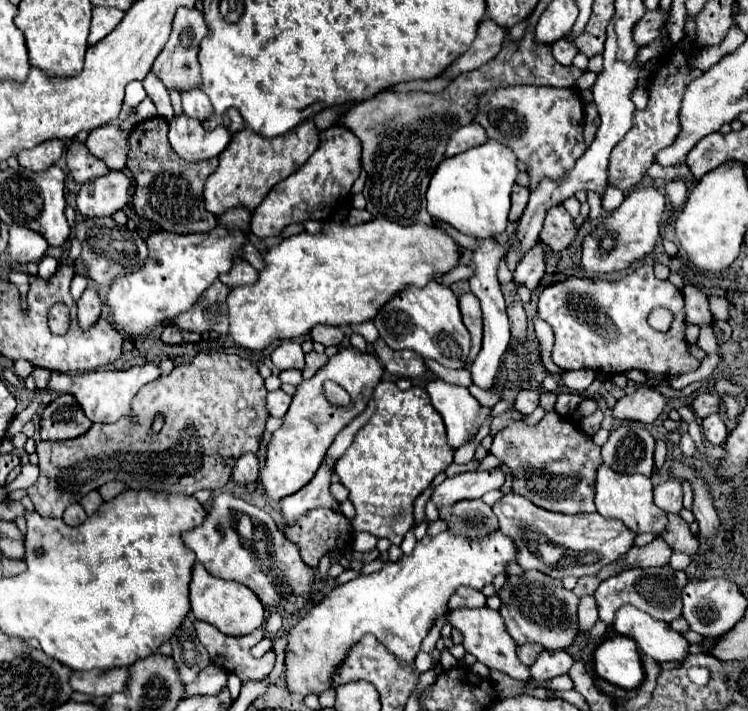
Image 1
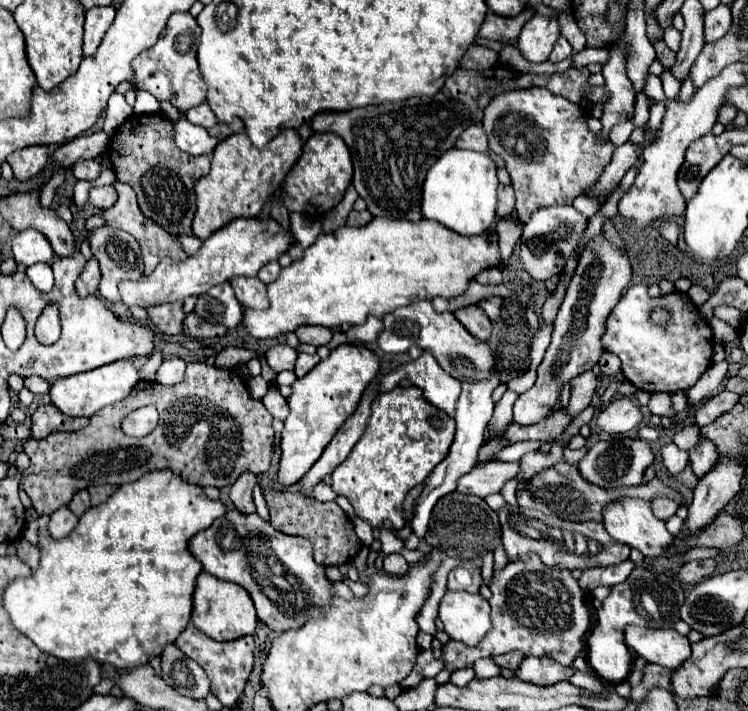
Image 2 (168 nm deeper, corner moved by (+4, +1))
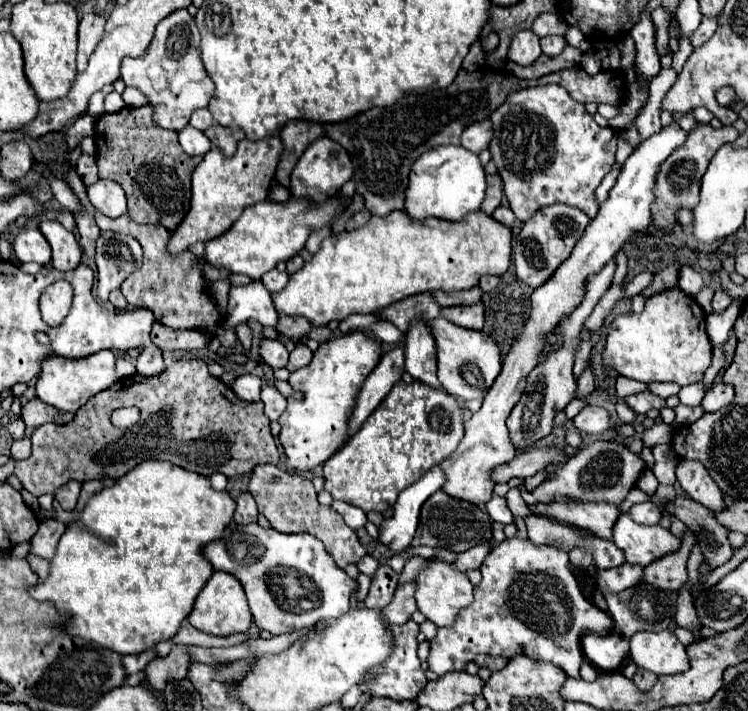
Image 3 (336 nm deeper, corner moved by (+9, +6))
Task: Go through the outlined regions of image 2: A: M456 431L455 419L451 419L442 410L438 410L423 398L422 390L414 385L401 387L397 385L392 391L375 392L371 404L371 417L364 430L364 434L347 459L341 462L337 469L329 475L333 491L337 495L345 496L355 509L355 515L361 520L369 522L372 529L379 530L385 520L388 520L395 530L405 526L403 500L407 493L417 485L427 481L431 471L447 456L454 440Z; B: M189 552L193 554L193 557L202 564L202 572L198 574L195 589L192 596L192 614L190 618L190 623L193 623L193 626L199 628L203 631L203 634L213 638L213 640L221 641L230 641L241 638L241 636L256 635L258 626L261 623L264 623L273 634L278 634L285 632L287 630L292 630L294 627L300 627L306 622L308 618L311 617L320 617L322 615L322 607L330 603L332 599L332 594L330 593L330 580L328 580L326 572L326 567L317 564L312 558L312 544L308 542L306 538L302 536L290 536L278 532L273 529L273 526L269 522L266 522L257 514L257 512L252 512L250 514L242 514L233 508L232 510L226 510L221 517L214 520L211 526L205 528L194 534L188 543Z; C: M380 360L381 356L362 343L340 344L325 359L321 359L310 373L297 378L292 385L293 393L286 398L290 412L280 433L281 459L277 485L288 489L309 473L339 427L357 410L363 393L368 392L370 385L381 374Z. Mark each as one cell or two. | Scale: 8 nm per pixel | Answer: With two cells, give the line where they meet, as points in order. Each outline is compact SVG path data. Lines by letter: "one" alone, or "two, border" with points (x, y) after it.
A: one
B: two, border (202, 571), (204, 570), (220, 579), (238, 583), (251, 598), (260, 623)
C: one

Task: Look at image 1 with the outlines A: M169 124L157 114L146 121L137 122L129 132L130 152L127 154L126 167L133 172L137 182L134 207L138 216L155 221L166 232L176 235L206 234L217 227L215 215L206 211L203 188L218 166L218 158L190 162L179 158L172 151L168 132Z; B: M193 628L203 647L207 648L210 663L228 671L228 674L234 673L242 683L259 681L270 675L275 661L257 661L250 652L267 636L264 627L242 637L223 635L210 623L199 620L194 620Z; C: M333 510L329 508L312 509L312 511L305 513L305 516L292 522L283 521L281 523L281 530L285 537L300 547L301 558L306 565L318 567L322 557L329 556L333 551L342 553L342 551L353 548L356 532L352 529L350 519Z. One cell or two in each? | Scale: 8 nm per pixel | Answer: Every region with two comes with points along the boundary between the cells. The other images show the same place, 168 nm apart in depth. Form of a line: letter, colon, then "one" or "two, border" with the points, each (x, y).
A: one
B: one
C: one

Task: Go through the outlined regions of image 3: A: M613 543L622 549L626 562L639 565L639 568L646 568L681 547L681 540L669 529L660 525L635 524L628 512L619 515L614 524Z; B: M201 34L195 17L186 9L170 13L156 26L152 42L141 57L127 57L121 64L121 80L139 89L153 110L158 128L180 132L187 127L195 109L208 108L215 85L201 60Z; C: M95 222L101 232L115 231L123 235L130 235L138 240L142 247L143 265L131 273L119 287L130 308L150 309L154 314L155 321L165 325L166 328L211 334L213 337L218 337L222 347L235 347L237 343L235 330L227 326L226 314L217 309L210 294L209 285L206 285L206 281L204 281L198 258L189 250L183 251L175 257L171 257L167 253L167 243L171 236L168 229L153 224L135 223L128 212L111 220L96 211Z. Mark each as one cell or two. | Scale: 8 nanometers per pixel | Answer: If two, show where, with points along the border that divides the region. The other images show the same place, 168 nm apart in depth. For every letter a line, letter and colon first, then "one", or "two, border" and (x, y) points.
A: one
B: one
C: one

